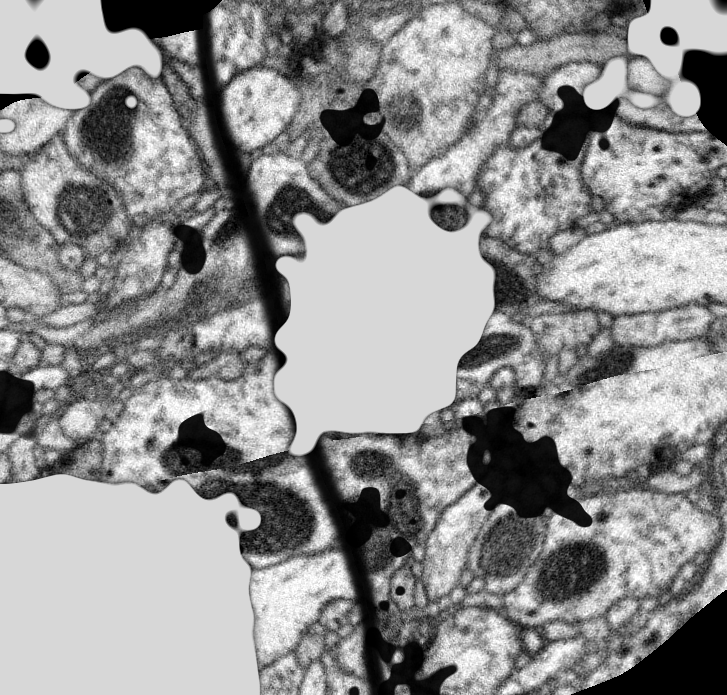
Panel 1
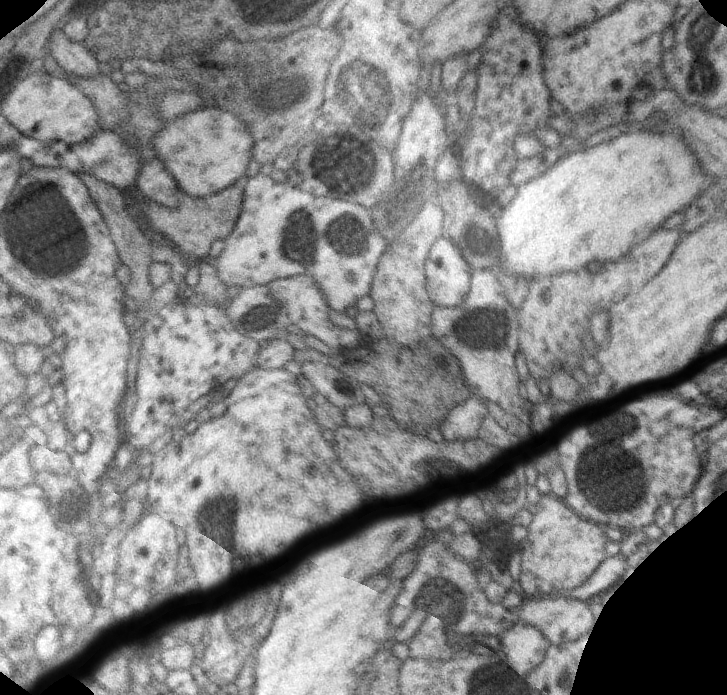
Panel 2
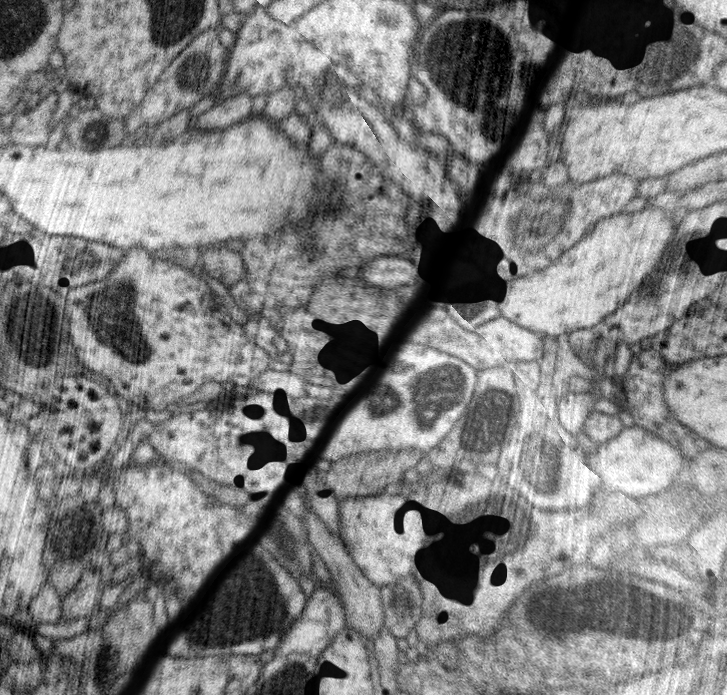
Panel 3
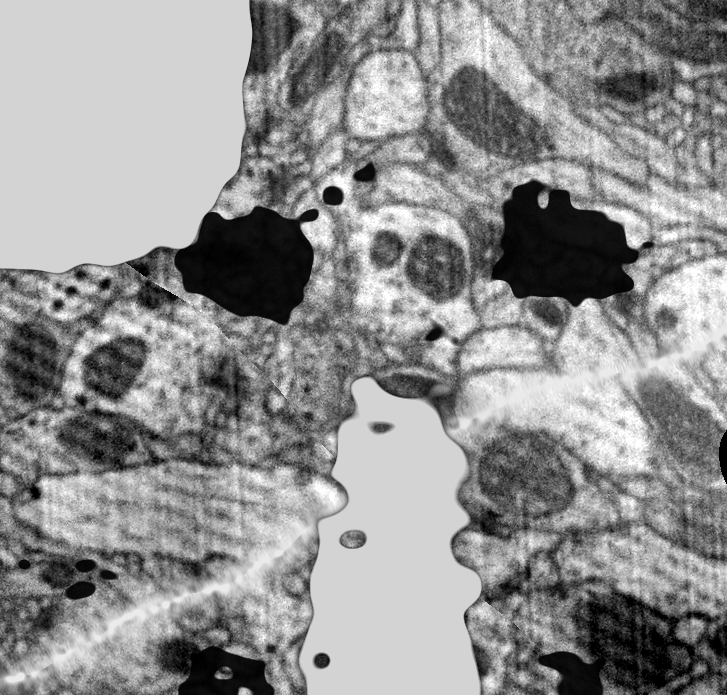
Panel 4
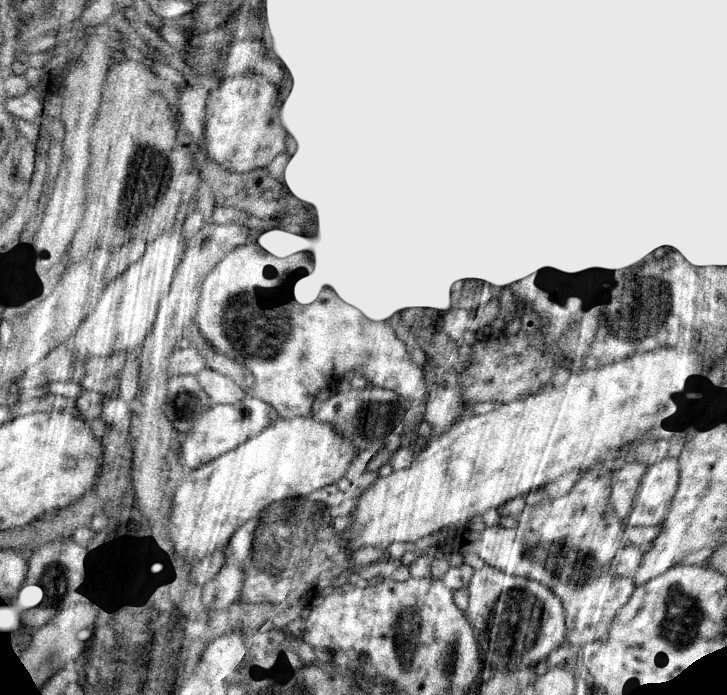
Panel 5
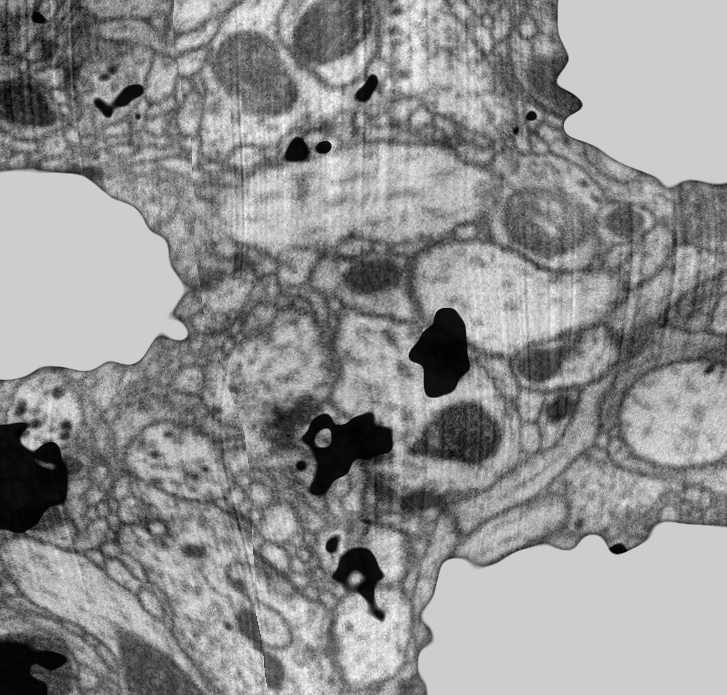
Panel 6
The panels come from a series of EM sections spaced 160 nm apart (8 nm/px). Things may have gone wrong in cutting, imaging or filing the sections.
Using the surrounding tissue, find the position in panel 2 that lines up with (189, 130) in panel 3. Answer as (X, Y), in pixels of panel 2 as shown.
(397, 569)

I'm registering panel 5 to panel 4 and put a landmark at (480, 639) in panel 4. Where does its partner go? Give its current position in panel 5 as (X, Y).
(385, 655)

